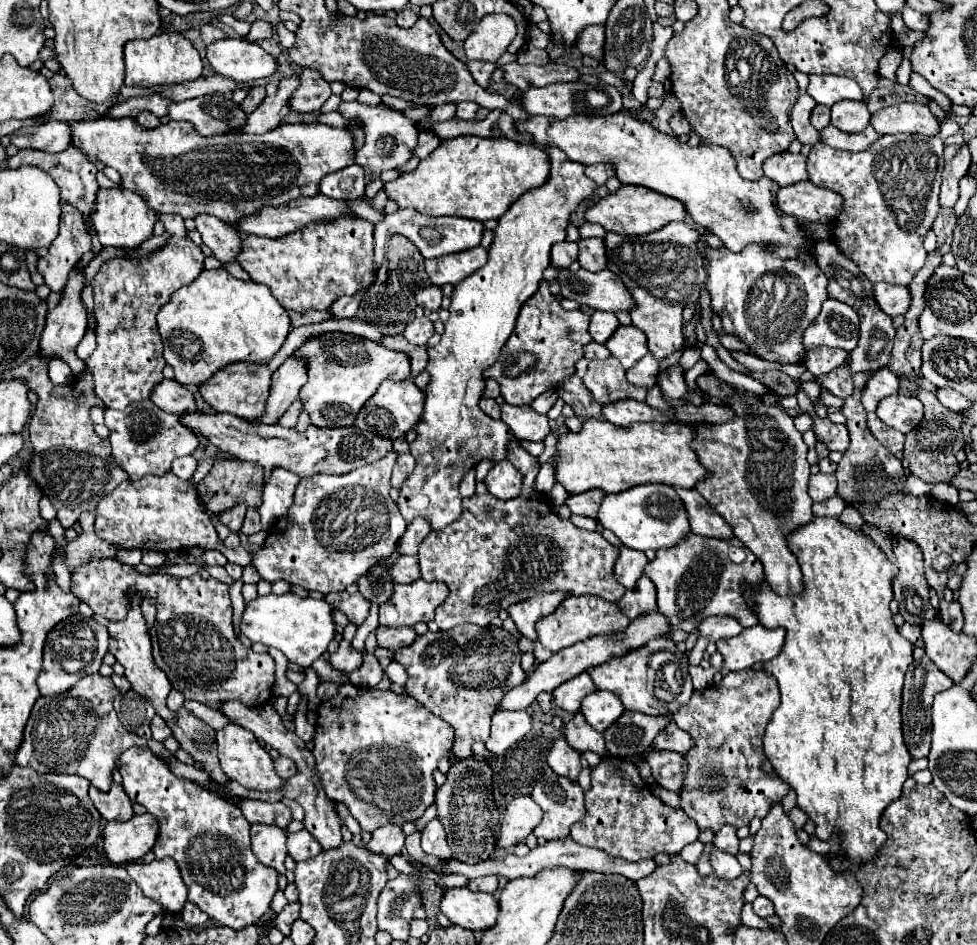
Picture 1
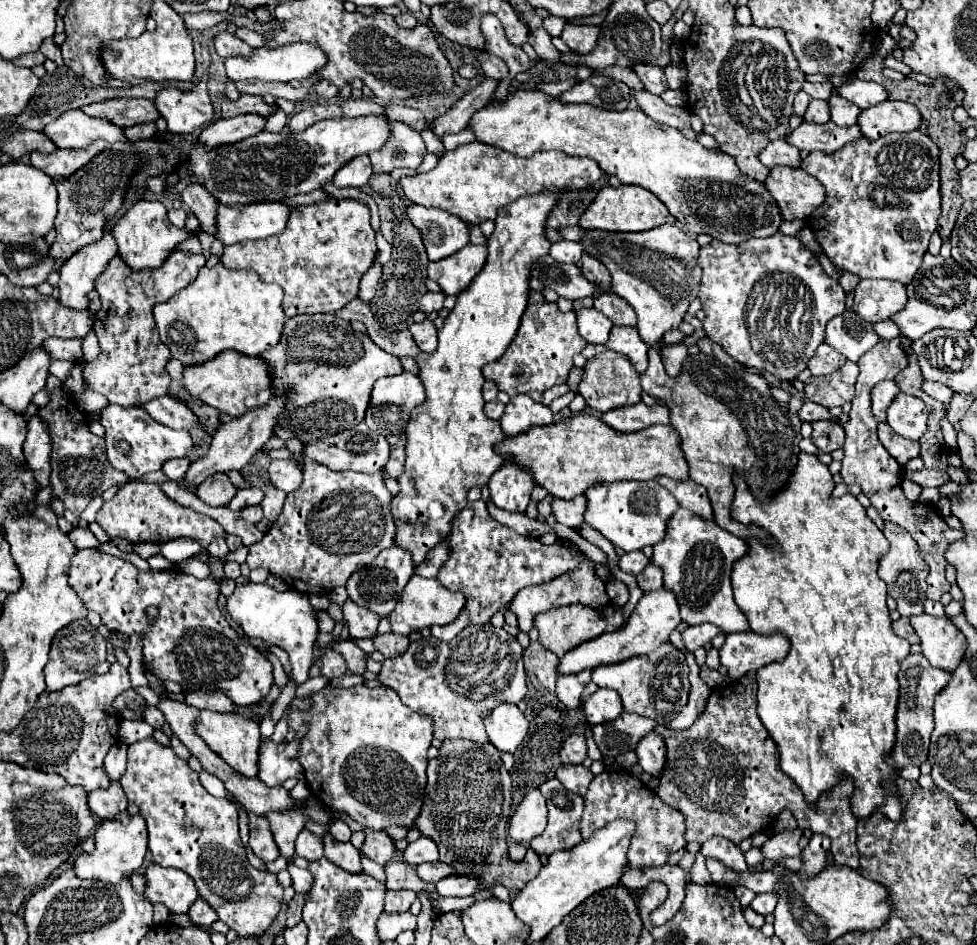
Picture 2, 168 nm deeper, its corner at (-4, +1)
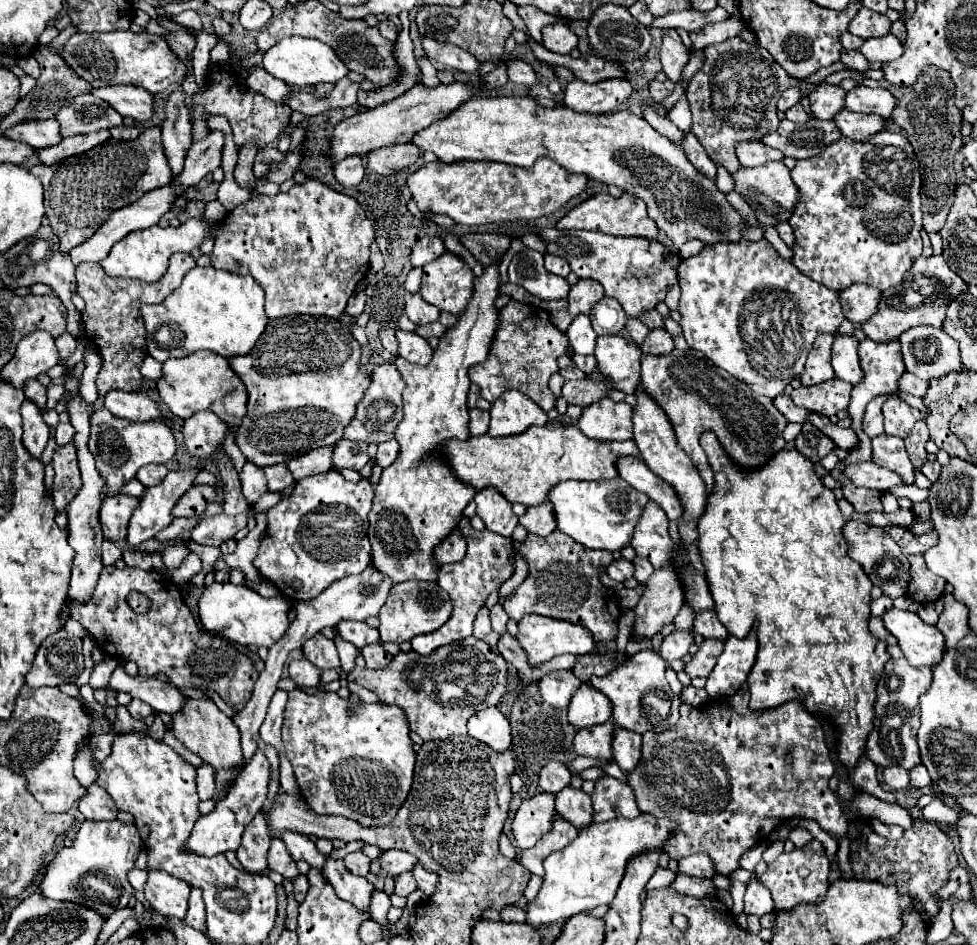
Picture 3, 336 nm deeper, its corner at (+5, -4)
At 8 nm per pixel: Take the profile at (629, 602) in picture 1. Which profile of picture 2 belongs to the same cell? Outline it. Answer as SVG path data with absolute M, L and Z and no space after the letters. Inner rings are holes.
M648 563L648 567L636 575L638 579L638 587L642 591L652 591L652 589L660 589L664 585L662 581L662 569L658 569L658 565Z

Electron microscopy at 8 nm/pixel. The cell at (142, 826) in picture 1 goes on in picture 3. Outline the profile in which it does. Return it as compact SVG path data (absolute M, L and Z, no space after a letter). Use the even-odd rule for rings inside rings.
M85 820L83 826L79 828L77 836L75 836L75 844L69 848L63 848L47 866L45 878L41 880L41 892L47 898L79 902L85 906L93 906L99 914L111 916L115 910L131 904L131 900L135 896L135 888L129 884L127 874L135 866L135 860L137 860L141 850L143 850L143 842L141 842L139 832L133 824L123 824L119 820L113 820L113 822L89 822L89 820Z

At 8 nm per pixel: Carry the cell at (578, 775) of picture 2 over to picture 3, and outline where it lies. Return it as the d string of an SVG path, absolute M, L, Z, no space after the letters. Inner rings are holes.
M571 784L555 794L557 812L569 820L575 828L587 828L591 824L591 796Z

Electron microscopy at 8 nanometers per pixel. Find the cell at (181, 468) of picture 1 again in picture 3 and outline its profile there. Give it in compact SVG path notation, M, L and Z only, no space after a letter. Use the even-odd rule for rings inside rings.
M149 464L149 466L143 466L139 472L137 472L137 480L141 484L145 484L147 488L149 486L157 486L165 476L167 476L167 468L165 466L157 466L157 464Z

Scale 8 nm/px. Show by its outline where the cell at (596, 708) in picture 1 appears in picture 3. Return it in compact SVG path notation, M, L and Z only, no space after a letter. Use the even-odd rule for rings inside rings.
M589 684L573 694L569 704L569 722L579 730L611 720L611 702L599 690L593 690Z

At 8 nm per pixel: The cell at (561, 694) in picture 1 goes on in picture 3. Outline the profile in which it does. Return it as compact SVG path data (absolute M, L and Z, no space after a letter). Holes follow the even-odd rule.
M557 670L539 682L539 692L553 708L567 708L579 686L581 680L571 670Z

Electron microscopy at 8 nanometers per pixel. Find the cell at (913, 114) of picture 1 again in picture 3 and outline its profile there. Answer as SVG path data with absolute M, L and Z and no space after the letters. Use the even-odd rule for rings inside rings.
M841 110L841 114L837 114L835 118L835 124L845 138L859 142L869 140L873 134L887 130L887 118L877 114L855 114L849 110Z

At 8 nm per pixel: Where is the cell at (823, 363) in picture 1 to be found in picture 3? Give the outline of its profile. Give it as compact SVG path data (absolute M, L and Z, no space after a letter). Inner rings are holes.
M821 334L815 338L807 364L805 364L805 370L799 376L803 386L821 384L835 376L835 372L831 368L831 344L833 344L833 334Z

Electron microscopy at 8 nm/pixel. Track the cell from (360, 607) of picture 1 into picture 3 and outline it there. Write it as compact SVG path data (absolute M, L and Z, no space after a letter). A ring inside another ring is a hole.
M341 620L337 626L337 632L343 640L355 644L359 650L367 644L373 644L379 640L379 632L371 626L367 626L367 622L355 622L355 620Z

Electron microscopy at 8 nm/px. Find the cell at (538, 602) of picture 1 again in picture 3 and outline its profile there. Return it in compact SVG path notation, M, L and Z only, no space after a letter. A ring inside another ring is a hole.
M555 530L549 536L529 534L517 552L521 552L527 558L529 576L505 600L503 608L507 616L519 622L519 618L525 614L541 614L587 626L595 642L605 642L609 652L605 656L579 656L573 674L577 674L577 678L583 682L589 682L591 676L605 676L609 674L609 670L621 664L627 658L615 658L615 634L621 608L617 606L615 594L599 582L599 570L607 566L613 560L613 556L607 550L589 550L587 546L581 546L579 542L563 534L561 530Z

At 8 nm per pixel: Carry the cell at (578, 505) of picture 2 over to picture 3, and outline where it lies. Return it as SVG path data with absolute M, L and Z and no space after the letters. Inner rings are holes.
M543 502L539 506L527 508L527 512L519 518L519 524L525 526L531 534L537 536L549 536L553 530L557 530L557 518L551 502Z

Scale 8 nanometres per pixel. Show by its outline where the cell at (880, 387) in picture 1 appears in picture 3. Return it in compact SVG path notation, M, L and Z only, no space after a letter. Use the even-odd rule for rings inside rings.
M879 394L879 396L875 396L867 404L867 410L865 410L865 416L863 416L863 430L871 438L883 434L883 414L881 414L881 406L883 406L885 400L887 400L887 396L885 394Z

